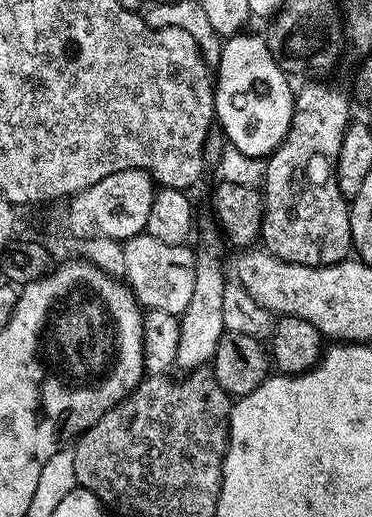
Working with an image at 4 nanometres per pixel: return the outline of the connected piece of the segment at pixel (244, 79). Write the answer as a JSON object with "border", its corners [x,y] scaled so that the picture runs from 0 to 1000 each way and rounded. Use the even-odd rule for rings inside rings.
{"border":[[[648,60],[605,77],[594,91],[594,114],[575,133],[581,176],[581,232],[610,279],[637,286],[661,302],[718,308],[769,269],[785,236],[785,217],[796,205],[790,164],[774,159],[777,143],[761,133],[726,99],[707,70],[685,72],[669,60]]]}

